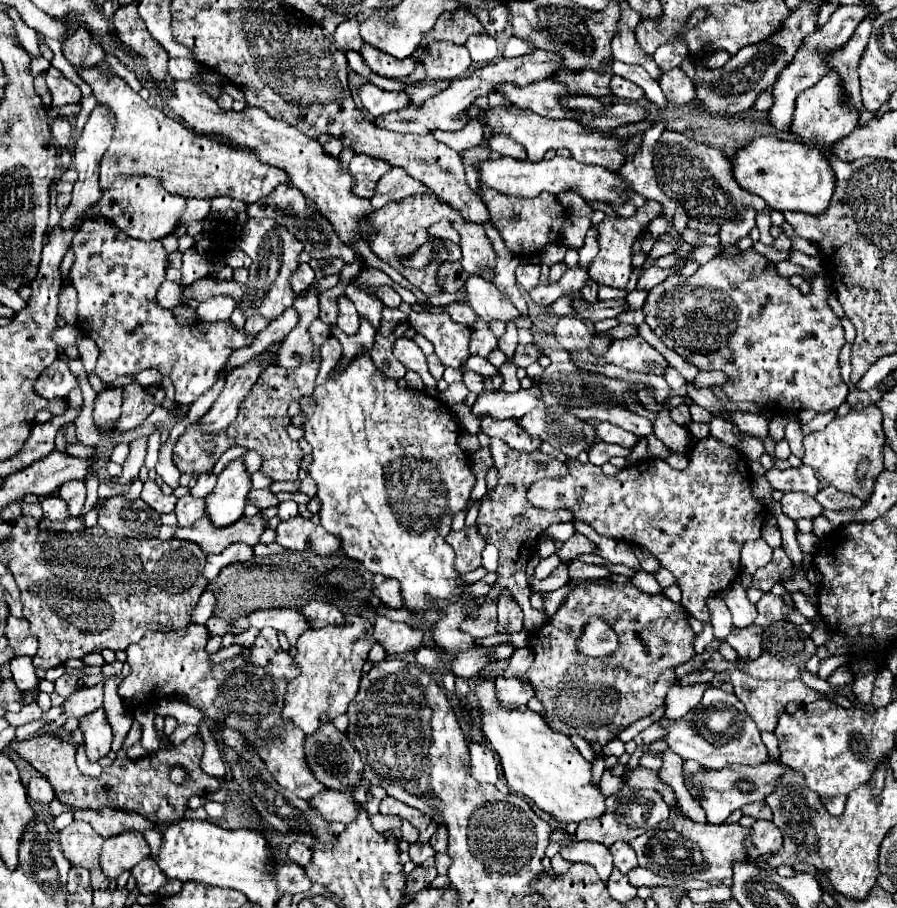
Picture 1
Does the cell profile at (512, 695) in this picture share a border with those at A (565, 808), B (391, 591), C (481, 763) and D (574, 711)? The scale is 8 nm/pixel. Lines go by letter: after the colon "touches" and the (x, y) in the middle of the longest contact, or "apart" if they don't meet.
A: touches (500, 703)
B: apart
C: apart
D: touches (534, 688)

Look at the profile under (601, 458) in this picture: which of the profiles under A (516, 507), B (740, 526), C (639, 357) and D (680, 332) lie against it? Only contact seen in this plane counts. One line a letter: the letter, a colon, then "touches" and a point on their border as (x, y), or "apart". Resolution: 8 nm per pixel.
A: apart
B: touches (593, 464)
C: apart
D: apart

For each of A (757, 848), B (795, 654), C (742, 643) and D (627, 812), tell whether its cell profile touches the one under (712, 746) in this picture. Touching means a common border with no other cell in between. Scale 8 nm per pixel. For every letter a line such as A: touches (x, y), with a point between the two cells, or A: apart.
A: apart
B: apart
C: apart
D: apart

